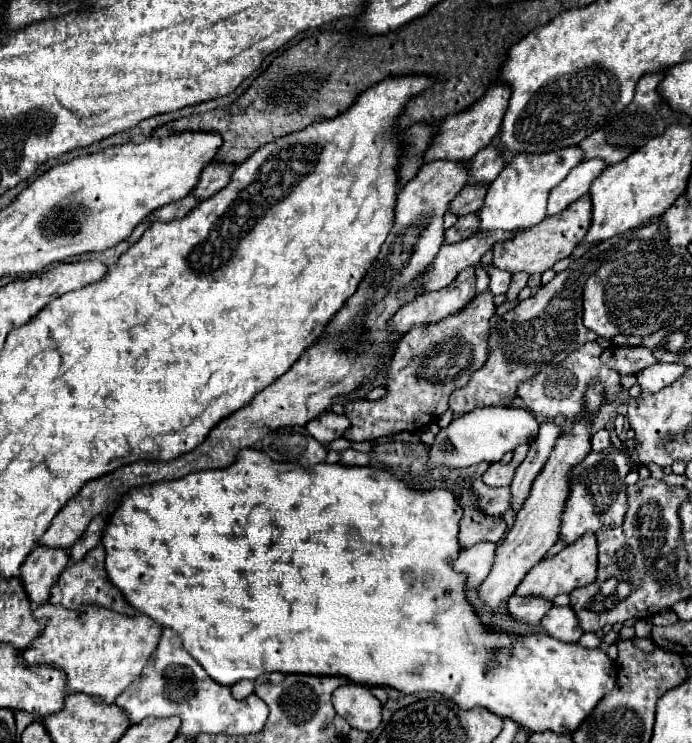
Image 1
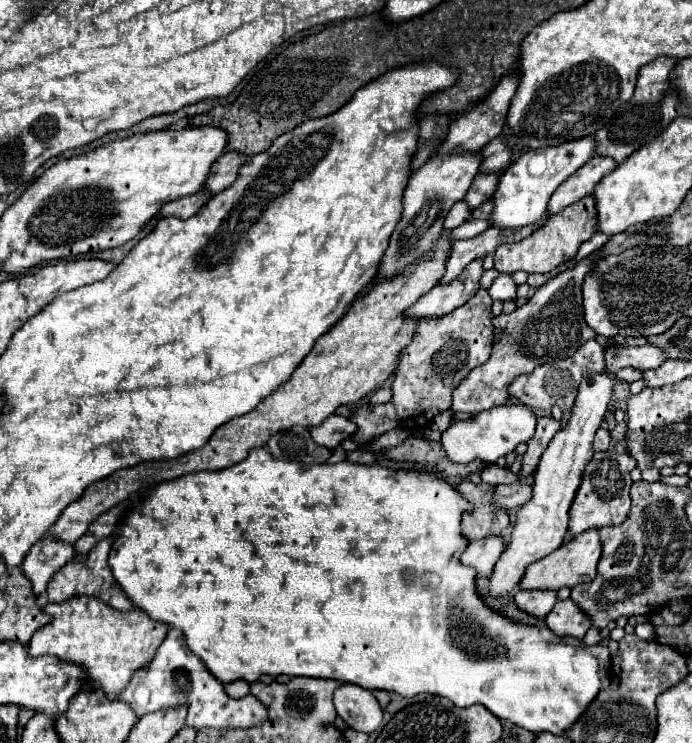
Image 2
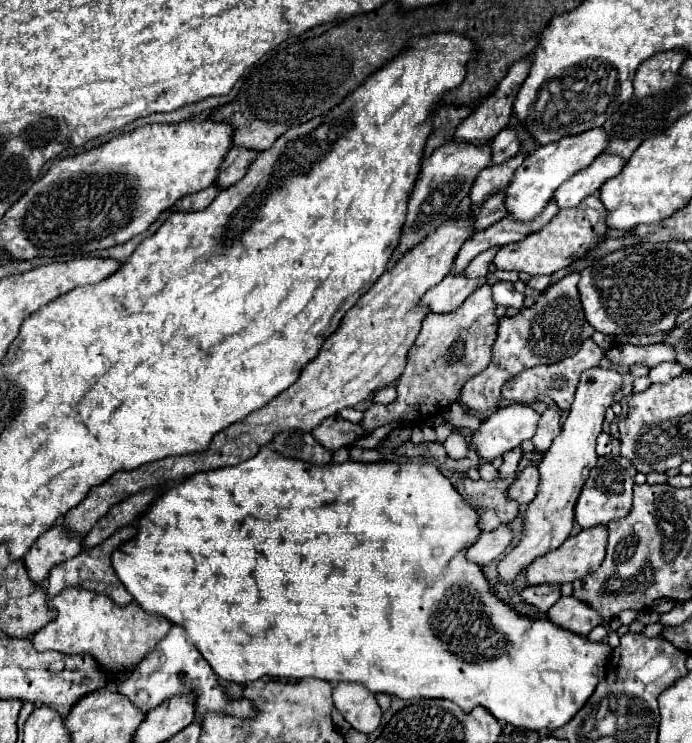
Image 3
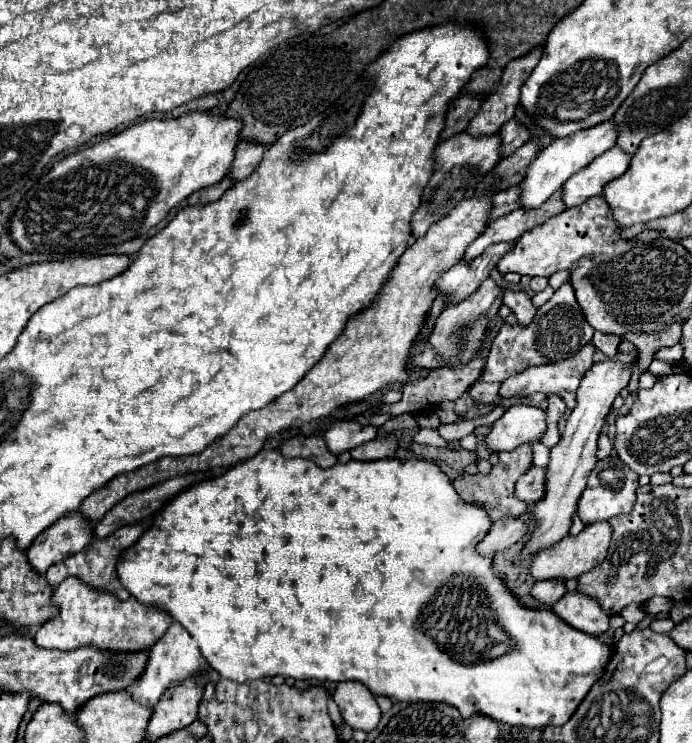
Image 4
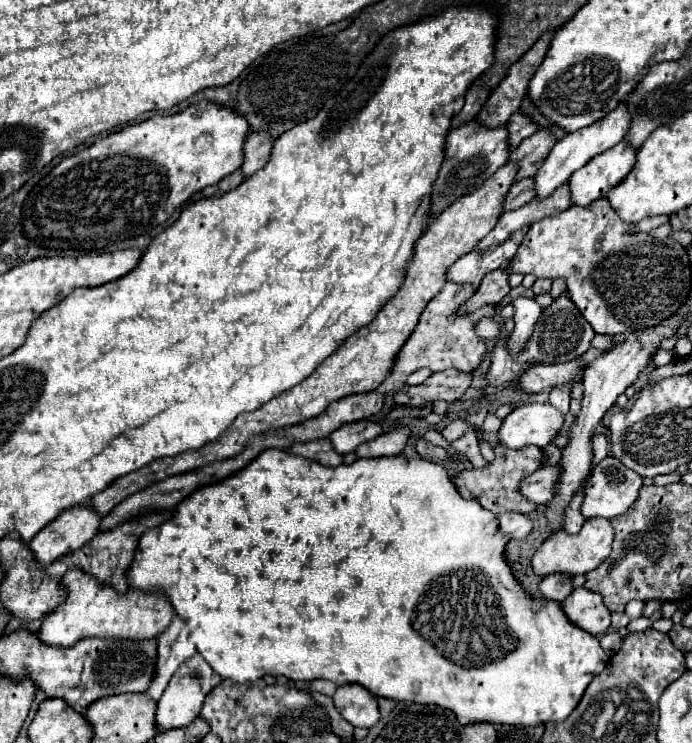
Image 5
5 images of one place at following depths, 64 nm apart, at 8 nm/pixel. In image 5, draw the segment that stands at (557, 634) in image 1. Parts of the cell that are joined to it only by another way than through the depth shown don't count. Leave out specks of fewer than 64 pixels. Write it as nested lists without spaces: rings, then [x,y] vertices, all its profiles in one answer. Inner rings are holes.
[[[576,588],[564,602],[564,612],[572,624],[600,638],[610,628],[610,612],[600,600],[600,594],[588,592],[586,588]]]

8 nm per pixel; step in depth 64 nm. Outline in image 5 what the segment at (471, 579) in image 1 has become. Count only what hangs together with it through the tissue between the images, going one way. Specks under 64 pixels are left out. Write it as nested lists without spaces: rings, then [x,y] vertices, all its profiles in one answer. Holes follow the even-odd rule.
[[[506,512],[498,516],[500,520],[500,532],[508,534],[512,540],[522,540],[530,534],[532,530],[532,520],[526,514],[518,514],[518,512]]]

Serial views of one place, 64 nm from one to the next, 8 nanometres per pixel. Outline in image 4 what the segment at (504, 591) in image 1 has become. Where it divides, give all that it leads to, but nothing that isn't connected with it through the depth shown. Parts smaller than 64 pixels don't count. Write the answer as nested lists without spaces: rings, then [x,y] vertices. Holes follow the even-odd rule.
[[[616,354],[614,358],[594,362],[592,368],[584,374],[580,388],[576,392],[578,404],[566,422],[566,430],[564,430],[560,442],[550,450],[550,464],[546,468],[546,496],[544,496],[544,500],[536,502],[536,506],[534,506],[538,526],[536,526],[530,542],[526,544],[522,558],[534,556],[542,548],[548,548],[548,546],[556,544],[560,538],[568,536],[570,518],[576,512],[580,494],[586,488],[586,480],[596,464],[596,440],[600,436],[604,418],[610,412],[614,398],[628,386],[632,370],[636,366],[636,360],[638,360],[638,354],[636,356]]]

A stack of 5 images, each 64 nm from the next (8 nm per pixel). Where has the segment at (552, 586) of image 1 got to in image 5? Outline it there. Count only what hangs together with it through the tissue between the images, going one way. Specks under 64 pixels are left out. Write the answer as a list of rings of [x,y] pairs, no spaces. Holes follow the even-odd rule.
[[[594,518],[586,520],[582,530],[578,534],[566,534],[564,530],[556,530],[552,536],[544,540],[544,544],[536,550],[532,556],[532,566],[538,576],[548,576],[548,574],[586,574],[594,568],[598,568],[612,552],[612,540],[614,540],[614,528],[608,520],[604,518]]]

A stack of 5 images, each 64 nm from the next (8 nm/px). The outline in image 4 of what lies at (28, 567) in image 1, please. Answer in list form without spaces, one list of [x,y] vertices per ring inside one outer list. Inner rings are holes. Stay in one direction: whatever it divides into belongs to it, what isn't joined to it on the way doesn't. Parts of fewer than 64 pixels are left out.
[[[80,512],[62,516],[56,524],[48,526],[28,548],[28,560],[34,570],[44,574],[52,564],[80,552],[92,540],[92,528],[80,520]]]

